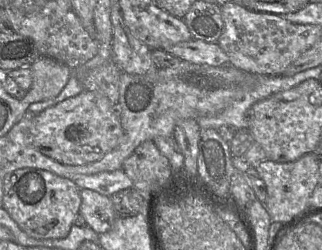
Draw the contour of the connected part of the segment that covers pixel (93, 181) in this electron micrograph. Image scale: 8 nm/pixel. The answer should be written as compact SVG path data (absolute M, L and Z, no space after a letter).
M123 169L93 175L81 175L73 178L72 181L80 189L90 189L108 197L133 187L132 180Z

